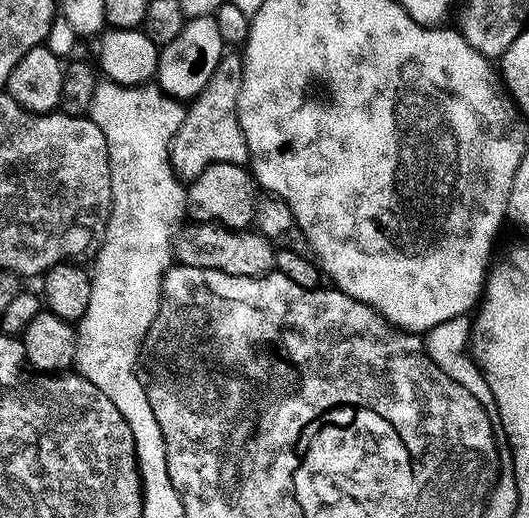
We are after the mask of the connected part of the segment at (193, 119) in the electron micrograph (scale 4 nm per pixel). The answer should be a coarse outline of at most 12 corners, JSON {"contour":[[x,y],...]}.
{"contour":[[226,54],[171,152],[182,180],[249,163],[244,58]]}

